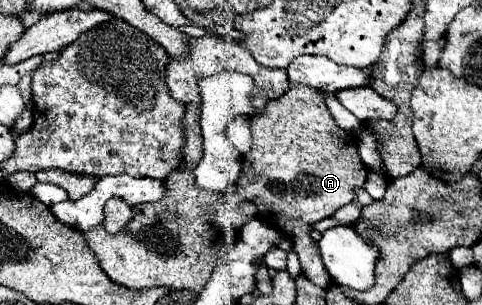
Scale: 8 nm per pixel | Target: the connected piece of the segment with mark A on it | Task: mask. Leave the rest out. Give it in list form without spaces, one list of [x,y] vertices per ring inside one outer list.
[[[293,85],[277,103],[283,113],[273,111],[269,105],[263,114],[251,120],[253,145],[245,155],[245,165],[235,187],[237,201],[253,201],[259,209],[259,219],[271,223],[279,219],[281,225],[273,227],[297,239],[293,241],[293,249],[299,255],[301,271],[309,281],[327,289],[331,279],[321,263],[317,243],[309,237],[309,227],[347,205],[351,191],[363,187],[369,171],[359,159],[355,135],[347,135],[335,125],[317,89]]]

